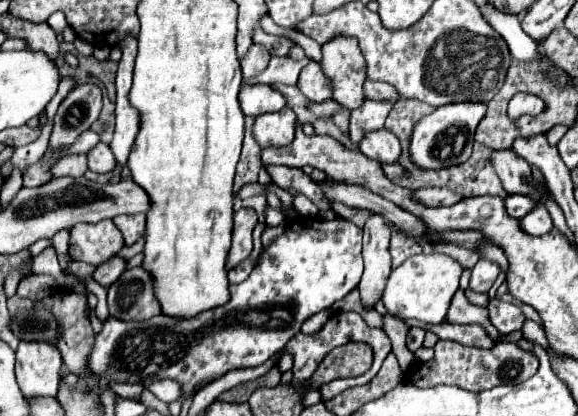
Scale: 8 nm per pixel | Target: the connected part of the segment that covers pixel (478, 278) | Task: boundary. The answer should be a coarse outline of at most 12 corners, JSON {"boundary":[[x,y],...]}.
{"boundary":[[479,259],[469,289],[487,293],[499,275],[499,265]]}

